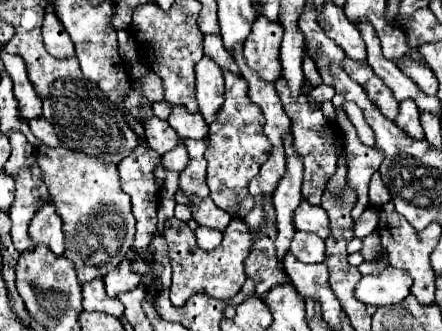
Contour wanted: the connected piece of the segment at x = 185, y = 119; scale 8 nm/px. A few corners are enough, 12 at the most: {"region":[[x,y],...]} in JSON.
{"region":[[172,106],[168,124],[182,140],[204,140],[208,124],[202,114]]}

